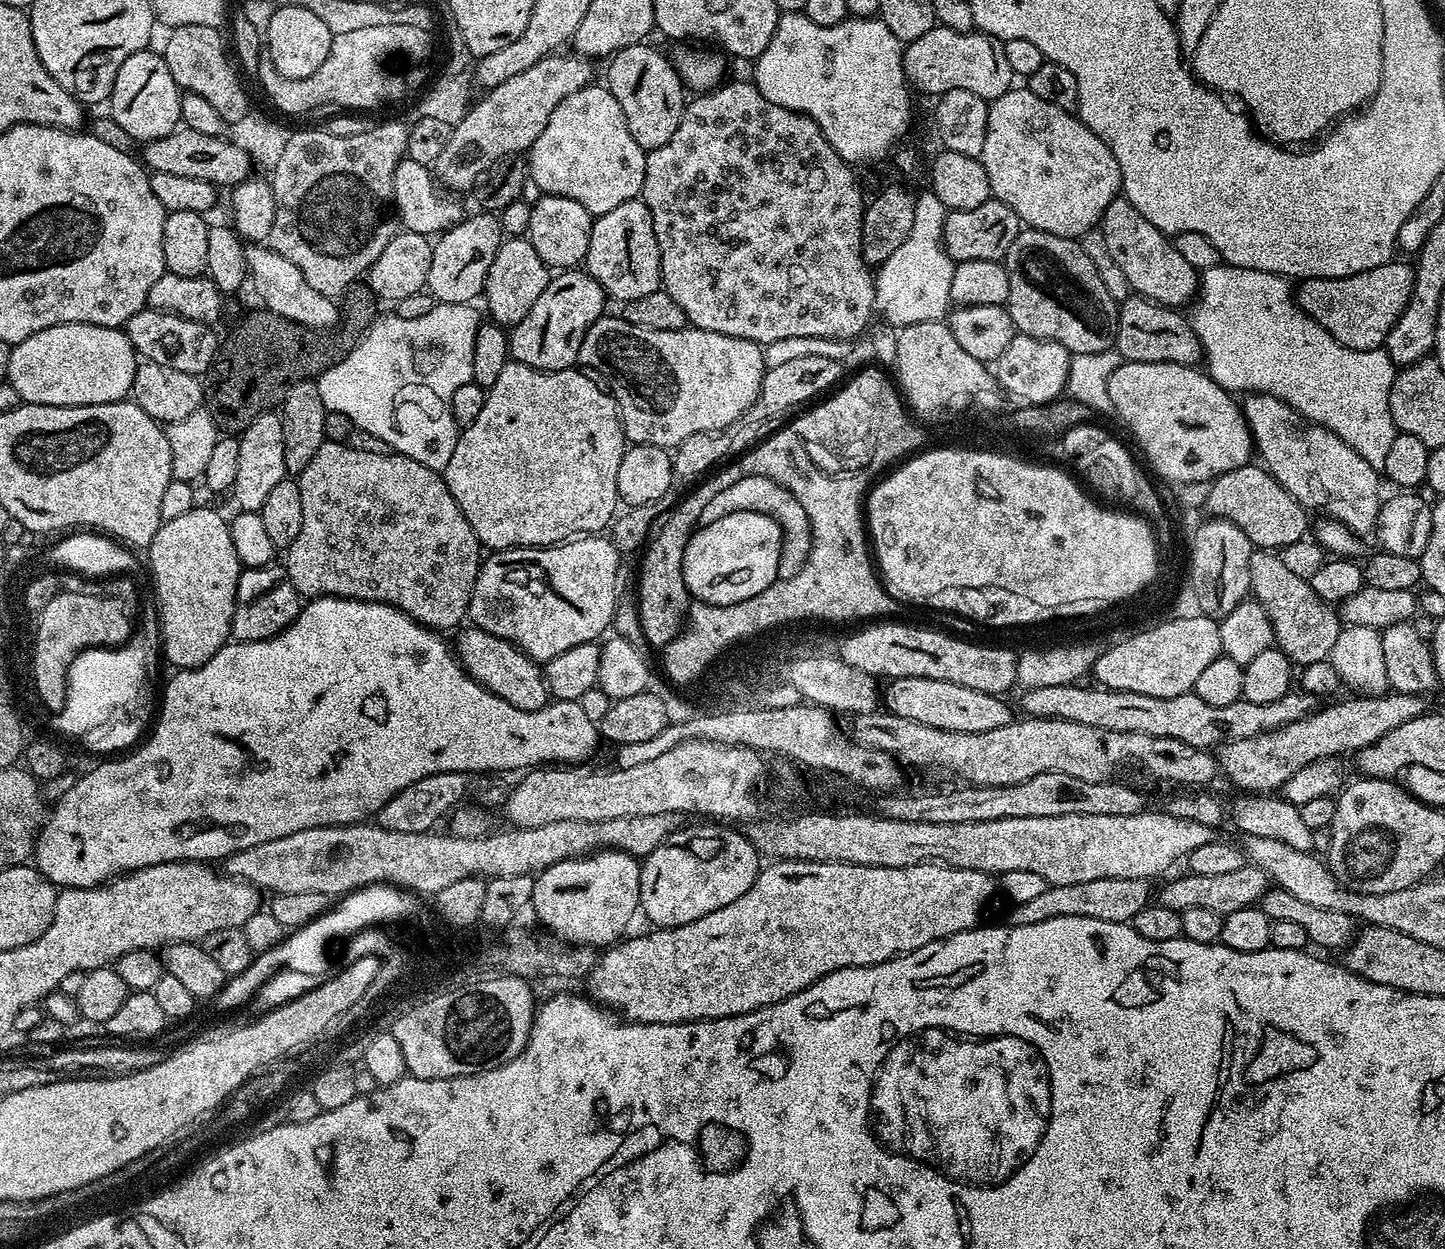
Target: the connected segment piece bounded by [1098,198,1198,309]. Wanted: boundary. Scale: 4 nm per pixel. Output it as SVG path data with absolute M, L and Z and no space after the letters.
M1117 198L1114 202L1110 202L1110 206L1106 206L1104 215L1100 218L1098 231L1102 234L1102 238L1106 238L1106 247L1109 248L1110 255L1114 258L1114 262L1118 262L1122 274L1126 274L1126 282L1135 295L1144 296L1147 300L1155 300L1158 304L1175 309L1179 309L1180 304L1187 305L1193 299L1198 288L1196 268L1190 266L1190 262L1182 258L1182 254L1178 254L1175 243L1160 232L1158 226L1154 226L1154 222L1146 222L1146 218L1142 218L1142 214L1134 210L1129 200Z

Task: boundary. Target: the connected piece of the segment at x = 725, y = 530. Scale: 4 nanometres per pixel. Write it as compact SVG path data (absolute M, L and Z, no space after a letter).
M765 513L729 514L710 525L699 525L680 562L688 594L714 606L730 606L754 598L776 583L783 540L780 524Z

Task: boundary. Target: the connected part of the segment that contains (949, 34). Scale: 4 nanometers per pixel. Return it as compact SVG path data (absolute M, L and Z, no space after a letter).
M939 26L904 44L904 78L915 91L929 92L932 98L950 90L970 90L991 102L1014 87L1006 50L993 37L979 30L959 32Z

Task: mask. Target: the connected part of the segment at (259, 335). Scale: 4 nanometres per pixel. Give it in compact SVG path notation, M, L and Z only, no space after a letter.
M368 283L351 284L347 300L348 309L343 309L342 323L335 330L308 328L267 310L250 313L228 337L223 337L216 361L206 373L206 404L216 404L232 420L249 422L263 412L279 409L293 386L303 380L315 381L327 368L344 360L358 338L378 319L378 301Z

